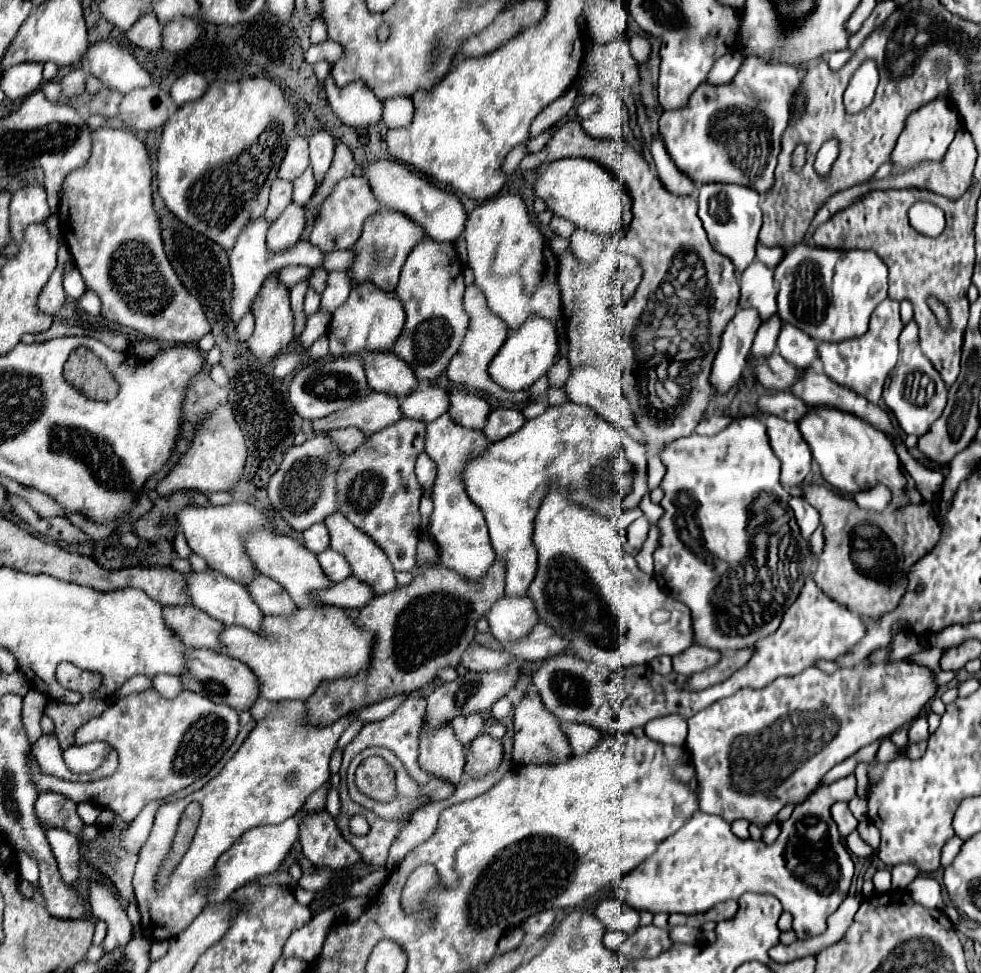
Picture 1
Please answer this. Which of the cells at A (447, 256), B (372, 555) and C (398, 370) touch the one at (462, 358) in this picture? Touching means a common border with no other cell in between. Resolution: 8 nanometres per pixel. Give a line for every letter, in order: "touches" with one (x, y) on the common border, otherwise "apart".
A: touches (465, 332)
B: apart
C: apart

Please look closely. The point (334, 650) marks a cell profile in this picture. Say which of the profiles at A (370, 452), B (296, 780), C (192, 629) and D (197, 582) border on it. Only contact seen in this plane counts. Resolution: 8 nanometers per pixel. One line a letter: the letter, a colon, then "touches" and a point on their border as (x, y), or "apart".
A: apart
B: touches (291, 700)
C: touches (221, 640)
D: touches (247, 628)

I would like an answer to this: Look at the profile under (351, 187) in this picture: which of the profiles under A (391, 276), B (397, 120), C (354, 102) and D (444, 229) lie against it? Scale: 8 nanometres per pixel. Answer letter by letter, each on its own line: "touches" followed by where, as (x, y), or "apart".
A: touches (364, 223)
B: apart
C: apart
D: touches (371, 189)

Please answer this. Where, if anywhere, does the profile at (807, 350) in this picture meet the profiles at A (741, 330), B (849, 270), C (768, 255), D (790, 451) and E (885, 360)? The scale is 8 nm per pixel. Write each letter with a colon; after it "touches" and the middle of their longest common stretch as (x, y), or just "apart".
A: apart
B: touches (802, 331)
C: apart
D: apart
E: touches (818, 352)

